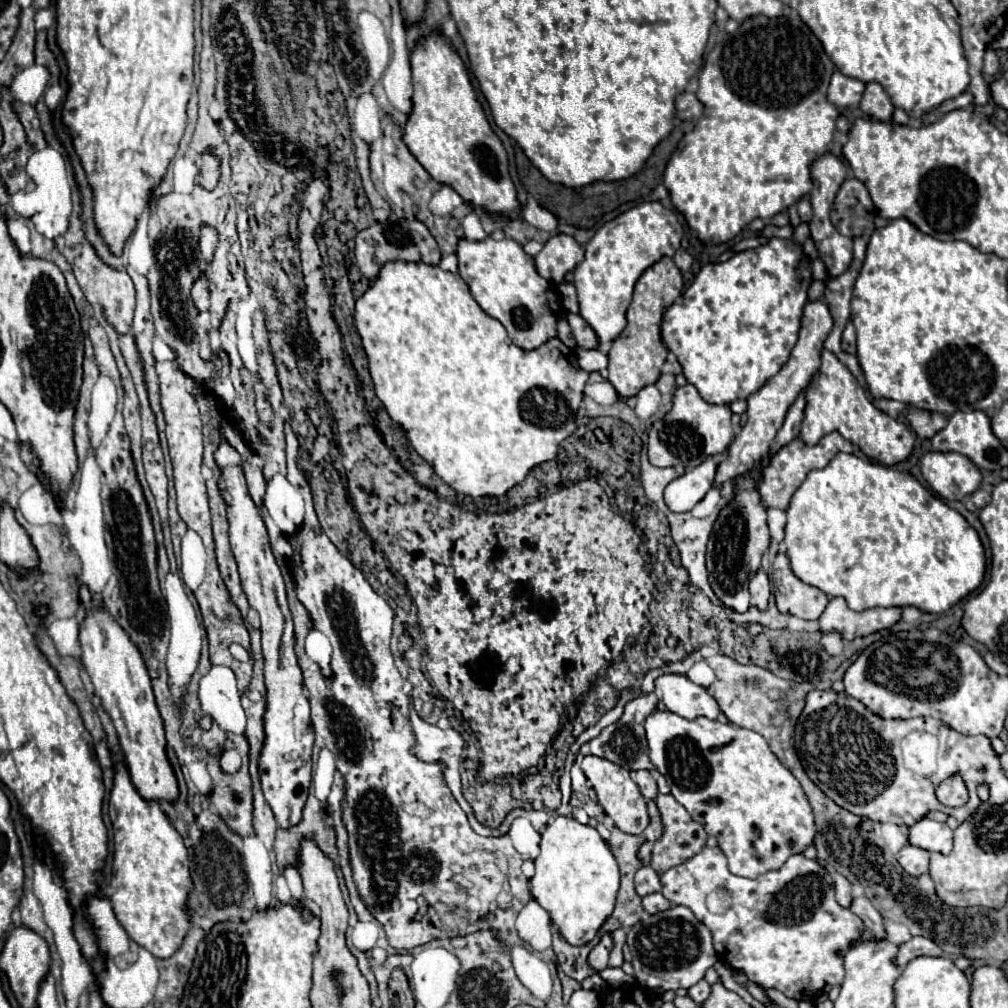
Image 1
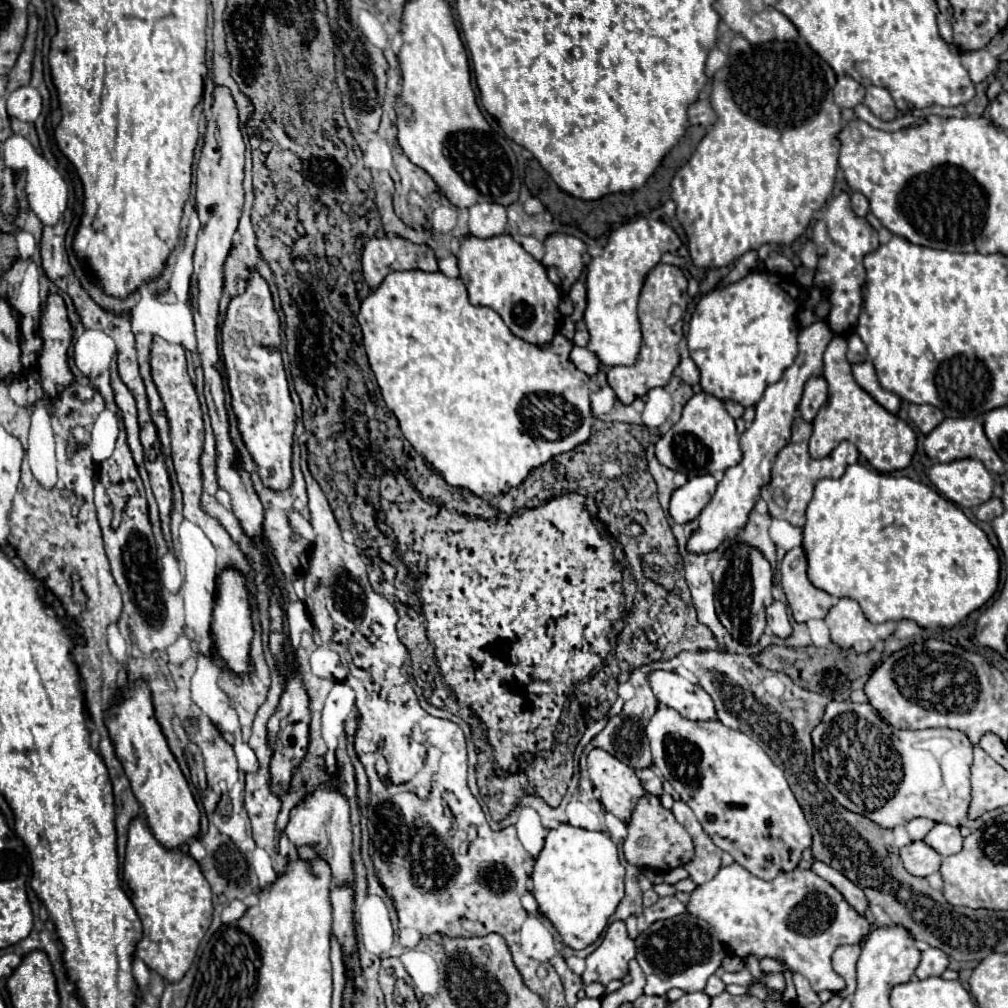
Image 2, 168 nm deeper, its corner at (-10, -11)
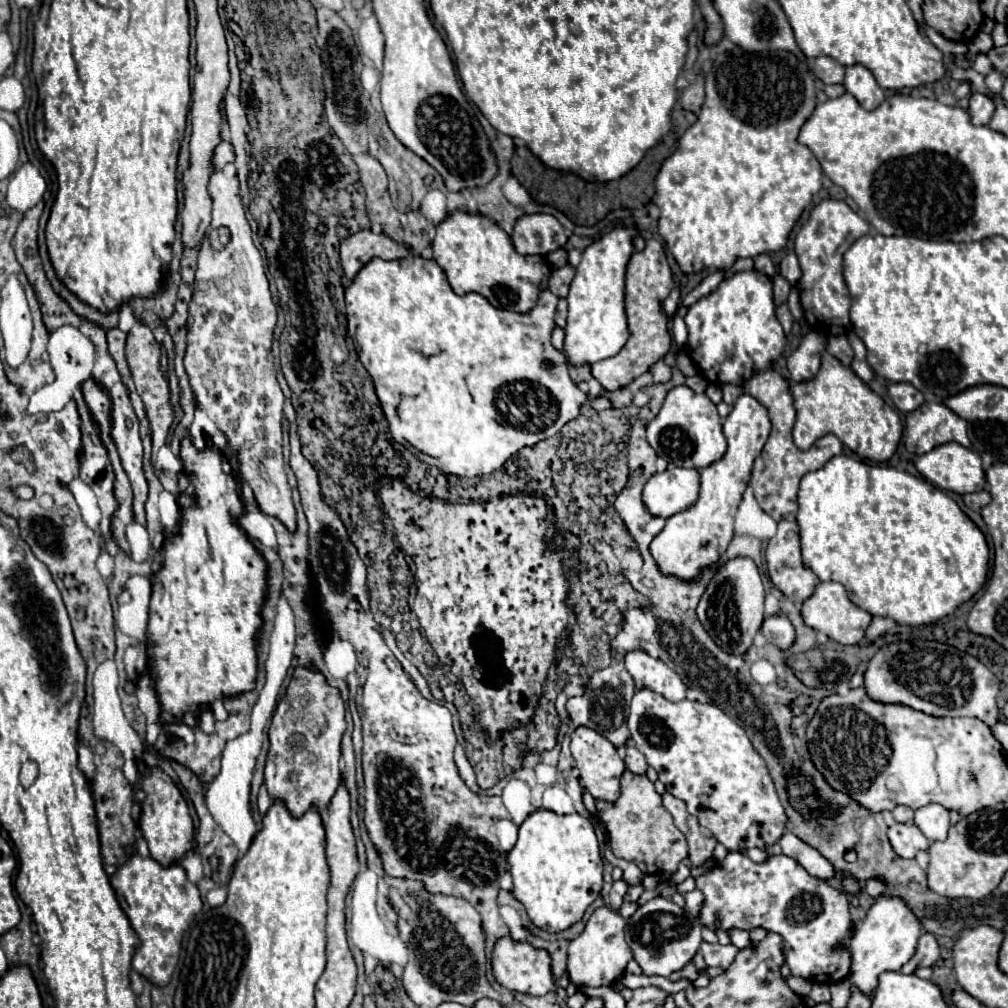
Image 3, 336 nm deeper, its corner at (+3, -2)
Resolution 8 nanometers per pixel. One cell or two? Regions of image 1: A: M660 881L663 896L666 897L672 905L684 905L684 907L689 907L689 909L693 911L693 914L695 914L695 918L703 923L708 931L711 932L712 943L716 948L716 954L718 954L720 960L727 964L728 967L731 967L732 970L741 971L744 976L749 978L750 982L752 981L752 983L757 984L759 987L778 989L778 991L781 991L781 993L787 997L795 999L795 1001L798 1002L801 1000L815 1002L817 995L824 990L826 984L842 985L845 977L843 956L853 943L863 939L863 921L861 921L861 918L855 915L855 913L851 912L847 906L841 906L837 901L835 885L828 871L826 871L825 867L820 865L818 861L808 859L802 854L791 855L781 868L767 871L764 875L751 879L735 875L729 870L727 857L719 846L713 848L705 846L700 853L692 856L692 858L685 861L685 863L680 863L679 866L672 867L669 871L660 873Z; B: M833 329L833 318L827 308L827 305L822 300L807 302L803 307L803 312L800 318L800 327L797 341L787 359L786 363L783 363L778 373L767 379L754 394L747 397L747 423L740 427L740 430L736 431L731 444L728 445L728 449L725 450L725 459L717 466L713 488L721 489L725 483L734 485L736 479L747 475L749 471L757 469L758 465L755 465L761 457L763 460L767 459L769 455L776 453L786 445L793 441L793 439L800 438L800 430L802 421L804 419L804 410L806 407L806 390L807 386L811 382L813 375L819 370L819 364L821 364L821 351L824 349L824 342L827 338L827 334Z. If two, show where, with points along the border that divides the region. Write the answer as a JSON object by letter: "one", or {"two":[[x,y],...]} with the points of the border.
{"A":"one","B":{"two":[[805,390],[794,399],[786,410],[783,422],[769,445],[770,454]]}}

